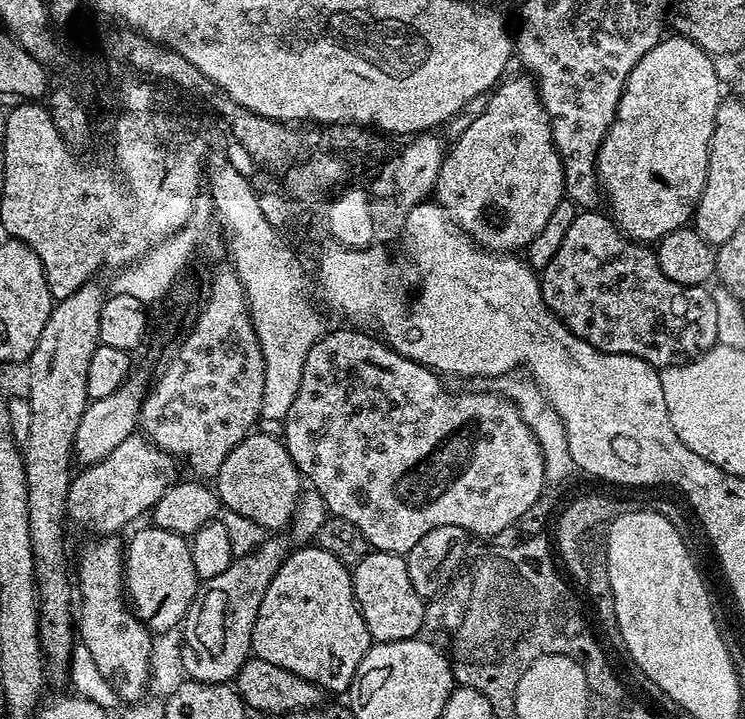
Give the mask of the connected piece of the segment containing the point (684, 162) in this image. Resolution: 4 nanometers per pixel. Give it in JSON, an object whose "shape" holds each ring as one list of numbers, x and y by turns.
{"shape":[[668,34,626,78,616,117,596,159,596,170,606,204,608,200,612,207,610,215,631,240,658,242,666,234,685,227,695,217,696,203,706,186,708,151,722,103,716,64,717,61,690,38]]}

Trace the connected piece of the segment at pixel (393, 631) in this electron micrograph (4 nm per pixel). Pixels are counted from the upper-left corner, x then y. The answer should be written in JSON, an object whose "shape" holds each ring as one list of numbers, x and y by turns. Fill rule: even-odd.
{"shape":[[370,550,366,558,362,558,362,562,354,565,351,573,356,605,359,606,360,616,366,622,366,630,375,643,414,640,421,635,426,600,418,594,418,590,414,590,401,553]]}

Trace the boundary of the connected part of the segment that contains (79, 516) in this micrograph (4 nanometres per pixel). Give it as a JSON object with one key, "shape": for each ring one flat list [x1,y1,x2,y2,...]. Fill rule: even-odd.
{"shape":[[133,434,126,438,126,442,121,442,106,458,102,458,97,464,89,464,83,469,84,473,73,475,72,485,68,491,68,516,76,524,81,524,84,528,96,532,92,534,120,534,127,524,135,525,140,515,151,513,152,508,170,490,170,486,176,483,178,473,176,473,178,461,175,456,168,452,163,452,156,444,152,443,143,434]]}

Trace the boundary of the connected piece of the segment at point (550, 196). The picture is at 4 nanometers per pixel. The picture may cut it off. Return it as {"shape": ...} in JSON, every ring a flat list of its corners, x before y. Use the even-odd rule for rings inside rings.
{"shape":[[528,74,519,75,509,75,496,85,487,97,488,105,465,126,456,145,447,149,434,189,435,203,440,204,448,217,479,247,509,254,527,249,528,243,542,231,542,226,546,226,550,214,554,214,554,206,558,206,566,196,564,167,554,146,550,122,540,101,535,79]]}

